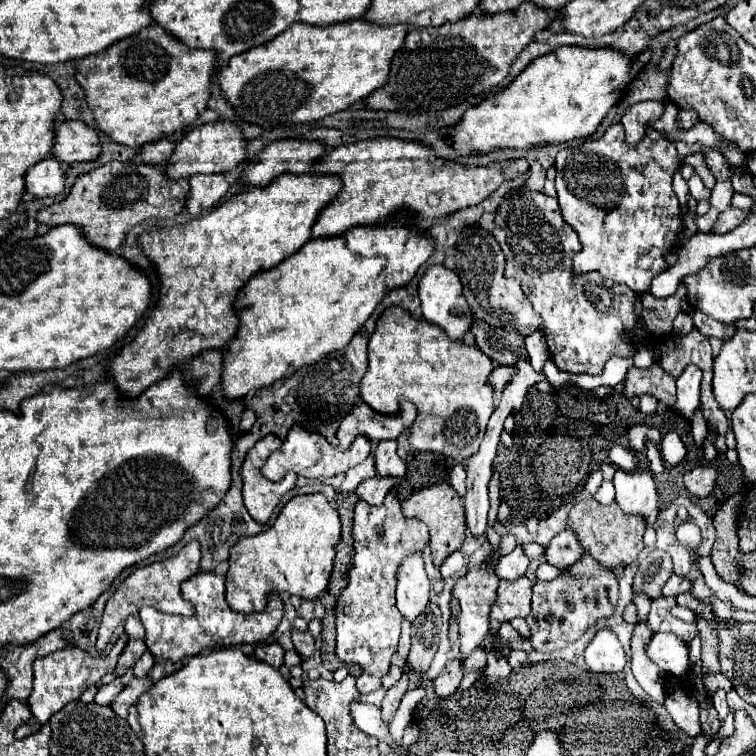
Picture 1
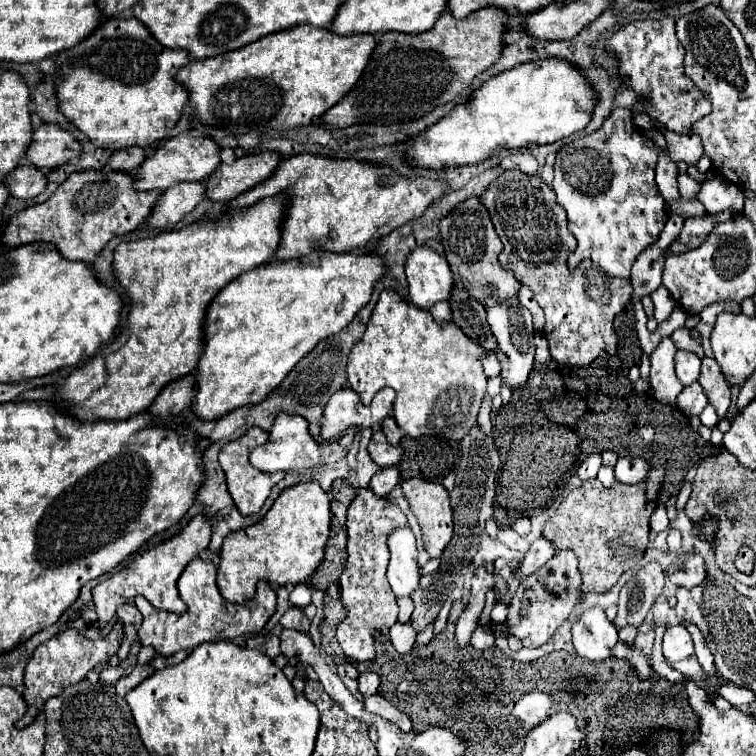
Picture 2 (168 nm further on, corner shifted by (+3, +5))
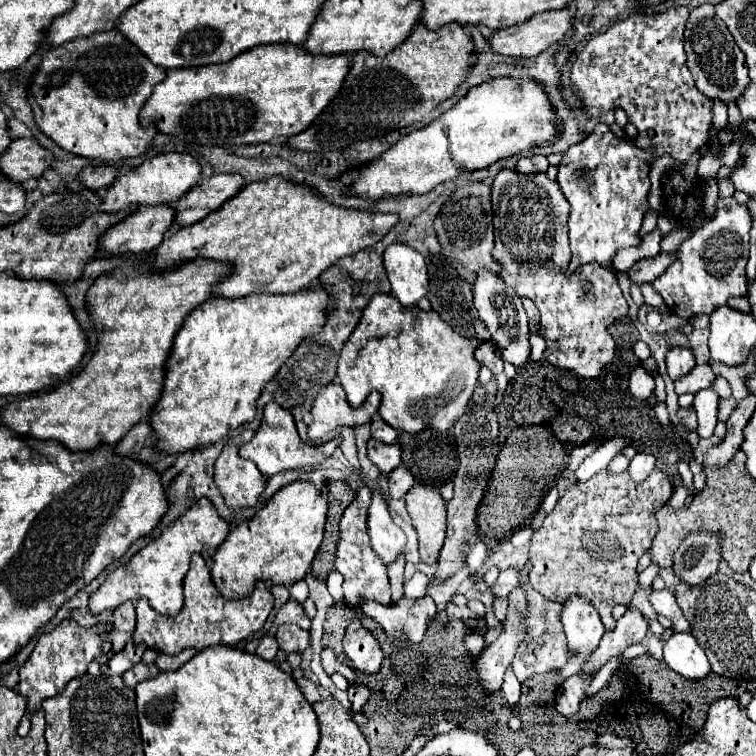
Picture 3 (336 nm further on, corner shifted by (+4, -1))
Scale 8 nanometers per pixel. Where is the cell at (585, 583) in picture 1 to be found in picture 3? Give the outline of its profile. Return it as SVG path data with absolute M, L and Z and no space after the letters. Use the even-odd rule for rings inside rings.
M516 588L508 598L510 598L510 608L506 614L504 632L492 646L482 650L480 658L476 660L478 684L486 694L498 692L502 688L502 674L512 662L518 642L524 638L524 626L522 626L522 616L520 616L522 610L526 608L524 592Z

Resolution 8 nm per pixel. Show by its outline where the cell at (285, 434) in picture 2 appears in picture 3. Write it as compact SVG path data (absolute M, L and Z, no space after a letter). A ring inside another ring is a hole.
M268 402L264 406L264 416L262 416L260 428L256 430L254 438L238 450L238 454L242 458L248 458L248 460L256 462L258 470L264 476L272 476L272 474L278 474L282 470L300 470L304 466L312 466L312 464L318 464L318 462L324 460L324 454L318 446L308 446L300 440L298 432L296 432L296 426L294 426L292 412L280 408L276 402Z

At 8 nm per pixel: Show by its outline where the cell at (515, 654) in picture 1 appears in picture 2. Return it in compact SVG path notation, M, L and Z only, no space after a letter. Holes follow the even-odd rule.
M477 626L477 630L473 632L473 638L471 638L471 646L473 646L475 650L487 650L487 648L493 648L493 646L495 646L495 636L491 634L489 628Z

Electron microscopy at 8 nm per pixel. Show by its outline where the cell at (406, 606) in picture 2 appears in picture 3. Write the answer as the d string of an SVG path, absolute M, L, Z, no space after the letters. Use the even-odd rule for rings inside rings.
M400 554L398 560L394 560L392 564L388 564L388 578L390 578L390 586L392 586L392 598L400 600L402 598L402 582L404 582L404 556Z

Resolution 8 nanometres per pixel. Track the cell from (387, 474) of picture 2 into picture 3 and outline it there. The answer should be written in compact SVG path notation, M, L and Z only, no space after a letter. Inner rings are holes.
M398 466L392 474L388 474L388 484L390 484L390 498L402 498L416 484L416 480L404 466Z

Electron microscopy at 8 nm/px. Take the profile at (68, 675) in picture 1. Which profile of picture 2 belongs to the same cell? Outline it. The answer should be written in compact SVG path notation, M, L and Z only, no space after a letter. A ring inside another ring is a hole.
M65 630L59 636L51 638L45 644L39 644L33 652L33 656L27 662L25 668L25 692L23 698L29 706L29 710L25 712L25 716L17 722L17 728L25 728L29 722L33 722L33 718L43 710L43 704L49 698L55 698L57 694L61 694L65 690L65 684L73 686L77 682L81 682L87 672L103 662L109 662L109 658L117 652L119 644L111 642L109 638L105 640L87 640L83 638L77 630Z

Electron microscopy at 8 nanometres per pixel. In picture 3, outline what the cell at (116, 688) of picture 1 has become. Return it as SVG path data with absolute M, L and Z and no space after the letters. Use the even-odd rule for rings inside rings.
M126 644L126 648L122 652L116 652L106 664L100 666L100 670L106 676L114 676L114 674L124 674L128 668L132 668L132 656L134 656L134 648L132 644Z

